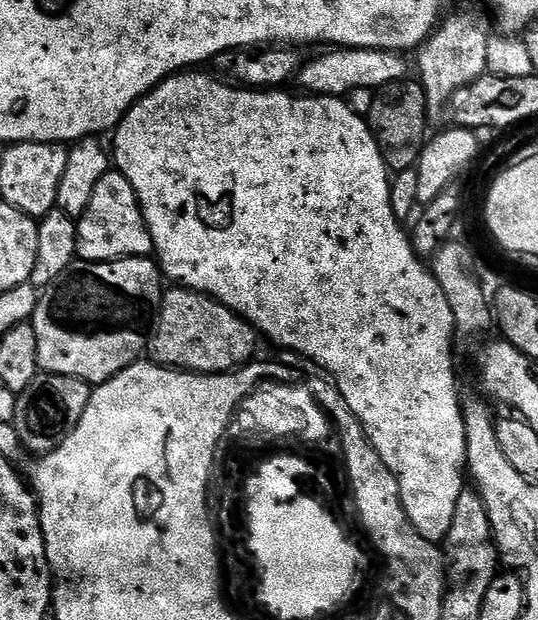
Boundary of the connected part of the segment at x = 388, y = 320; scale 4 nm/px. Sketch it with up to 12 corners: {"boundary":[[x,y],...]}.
{"boundary":[[177,72],[110,154],[163,277],[321,366],[443,543],[450,300],[344,98]]}

